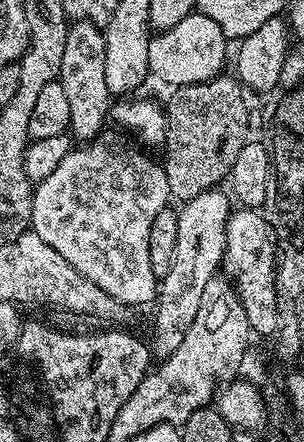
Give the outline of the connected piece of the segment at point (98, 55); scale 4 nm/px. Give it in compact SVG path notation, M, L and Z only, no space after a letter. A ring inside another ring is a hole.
M73 20L66 35L66 48L62 54L59 83L70 106L70 133L77 142L94 141L98 134L105 132L110 121L110 110L114 104L114 95L106 87L106 39L101 26L92 21Z

